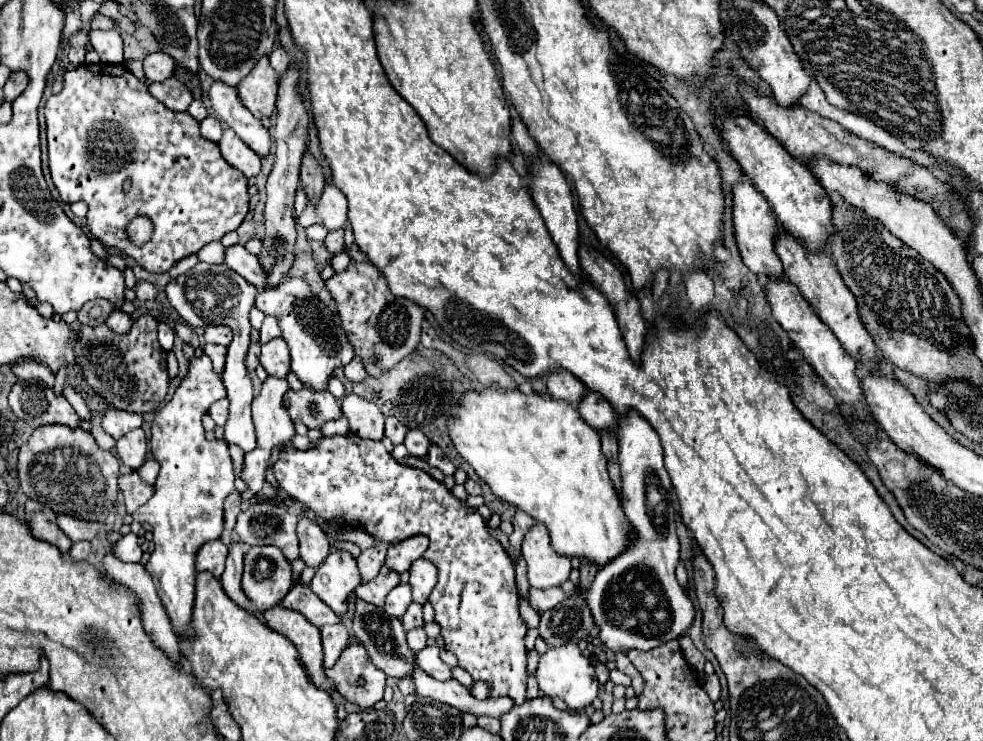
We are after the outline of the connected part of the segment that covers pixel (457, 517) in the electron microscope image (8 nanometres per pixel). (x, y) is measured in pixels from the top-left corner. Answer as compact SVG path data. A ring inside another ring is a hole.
M348 433L346 437L324 437L308 451L298 451L288 445L288 451L280 455L272 467L278 485L286 495L304 503L314 515L328 521L340 521L348 525L362 525L366 531L384 543L396 543L413 535L426 535L430 547L424 551L424 559L438 569L438 583L430 593L434 607L434 621L442 627L442 639L448 651L458 657L458 667L468 671L474 681L482 681L490 687L488 697L510 697L516 705L526 701L526 623L518 615L518 589L514 583L514 565L504 547L488 535L486 523L480 513L470 513L446 487L422 469L398 463L386 453L380 441L360 439Z

